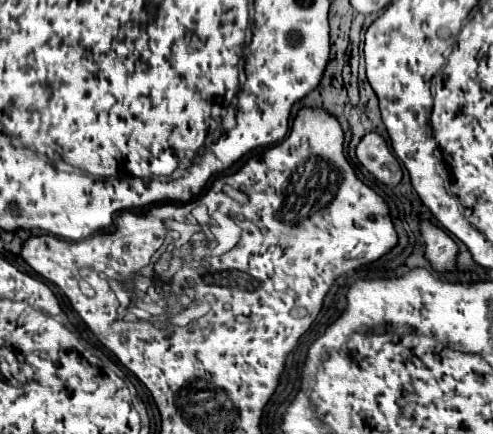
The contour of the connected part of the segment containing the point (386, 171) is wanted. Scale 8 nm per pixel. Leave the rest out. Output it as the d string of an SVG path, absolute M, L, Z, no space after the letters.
M367 133L355 147L357 161L363 171L371 173L379 183L395 187L401 181L401 165L389 151L385 139L377 133Z

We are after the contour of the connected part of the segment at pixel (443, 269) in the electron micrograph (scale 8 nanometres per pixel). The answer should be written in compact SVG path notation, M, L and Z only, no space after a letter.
M429 221L421 223L421 235L427 245L425 257L433 265L437 273L447 273L455 269L455 257L457 257L457 245L455 241L439 227L435 227Z

